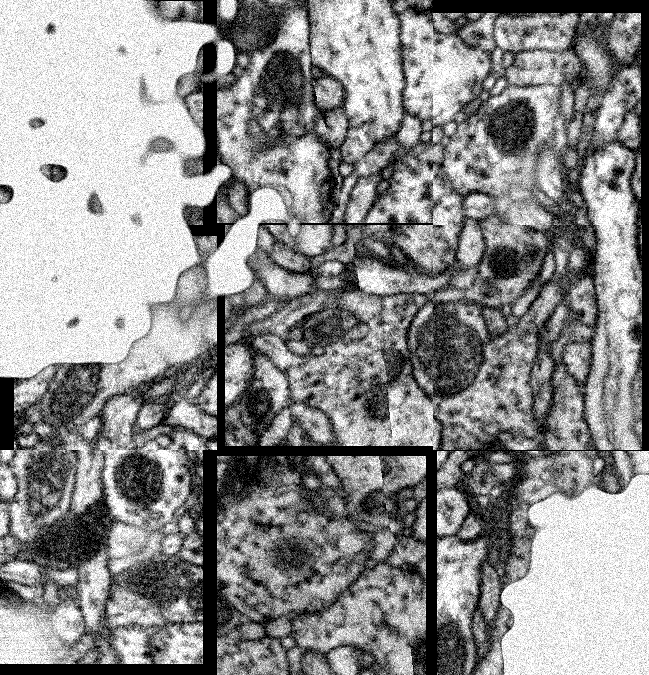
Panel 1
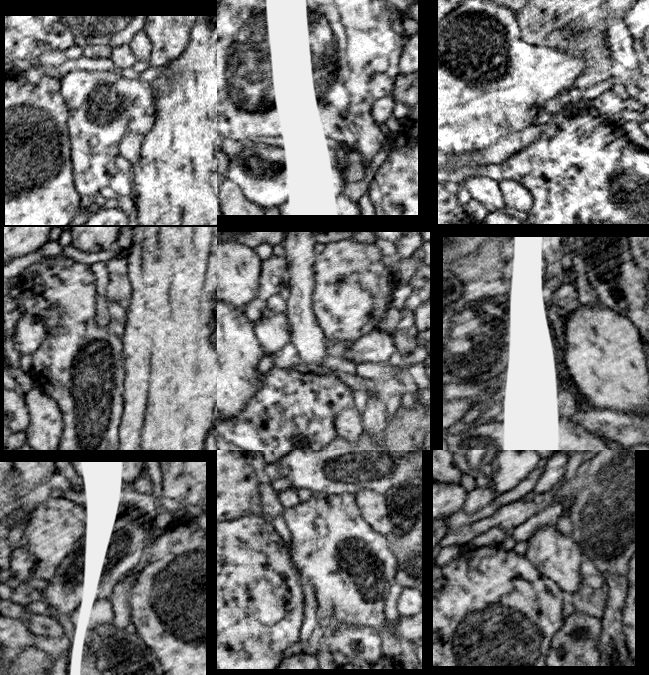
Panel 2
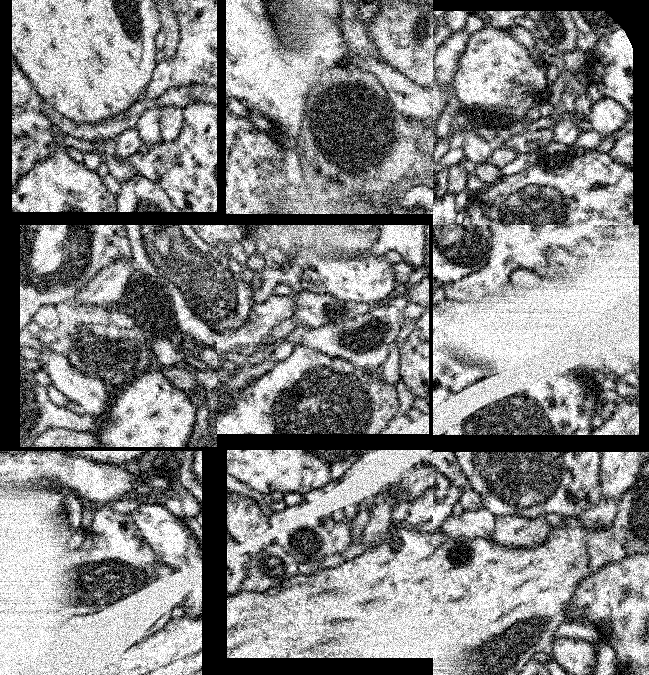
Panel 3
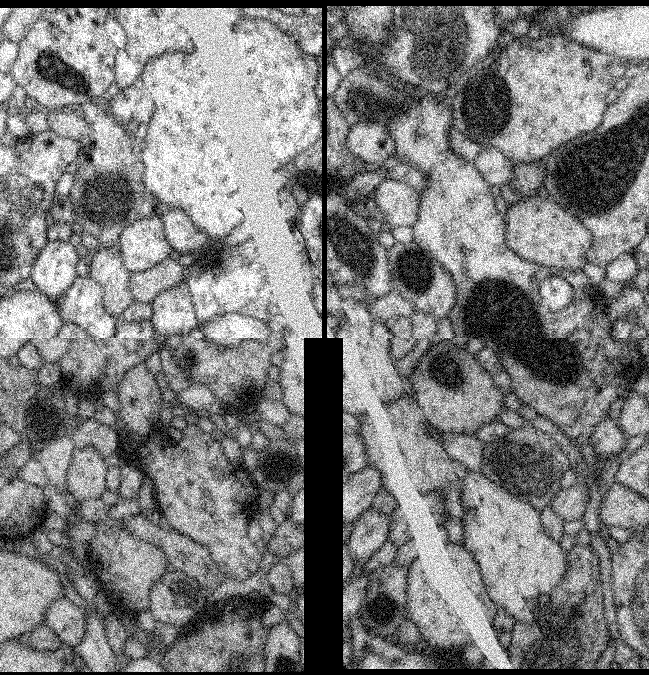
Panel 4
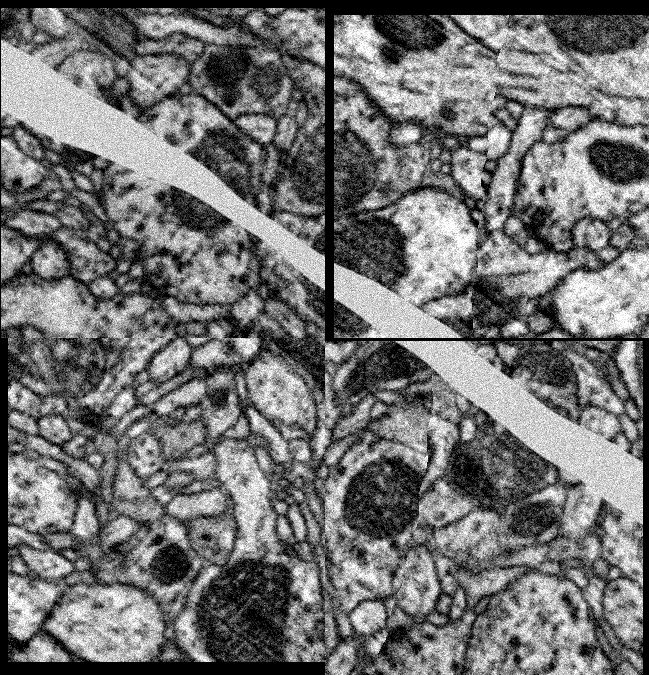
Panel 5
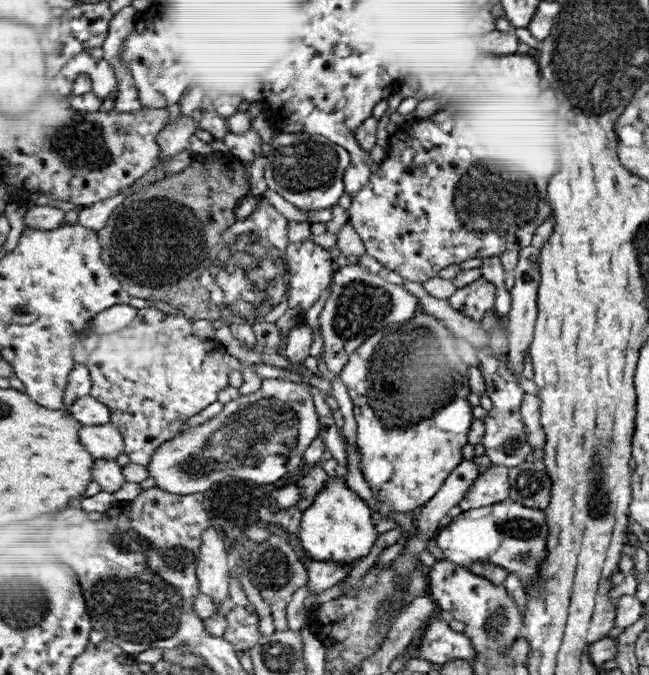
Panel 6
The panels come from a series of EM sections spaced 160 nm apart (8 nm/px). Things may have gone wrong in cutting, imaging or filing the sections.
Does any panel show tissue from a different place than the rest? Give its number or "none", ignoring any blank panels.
4

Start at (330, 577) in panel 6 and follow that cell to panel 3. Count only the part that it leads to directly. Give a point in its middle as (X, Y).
(89, 395)

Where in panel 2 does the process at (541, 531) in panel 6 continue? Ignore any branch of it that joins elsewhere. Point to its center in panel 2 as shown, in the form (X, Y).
(31, 331)

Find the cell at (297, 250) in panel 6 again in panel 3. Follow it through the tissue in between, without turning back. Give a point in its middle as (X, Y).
(371, 280)

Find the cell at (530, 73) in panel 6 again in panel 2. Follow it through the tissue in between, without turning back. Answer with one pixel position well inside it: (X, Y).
(555, 555)

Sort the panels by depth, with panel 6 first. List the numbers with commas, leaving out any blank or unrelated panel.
6, 3, 2, 5, 1

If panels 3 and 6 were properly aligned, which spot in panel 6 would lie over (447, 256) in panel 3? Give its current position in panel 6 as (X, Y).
(318, 189)

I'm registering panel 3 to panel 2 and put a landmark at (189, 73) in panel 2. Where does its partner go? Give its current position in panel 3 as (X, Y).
(484, 584)

